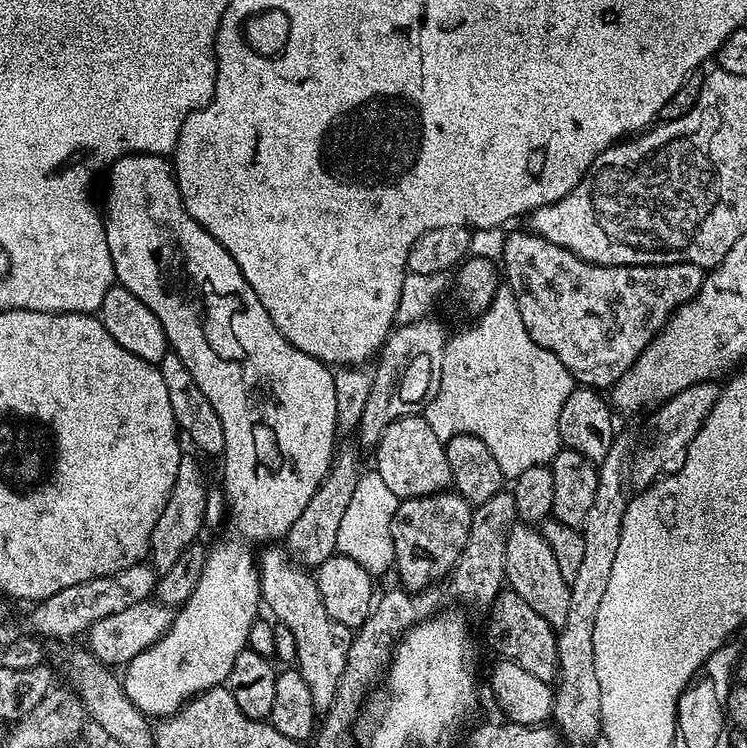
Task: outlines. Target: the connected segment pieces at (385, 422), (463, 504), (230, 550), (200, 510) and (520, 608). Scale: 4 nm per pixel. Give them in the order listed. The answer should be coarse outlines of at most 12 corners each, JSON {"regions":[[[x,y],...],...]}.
{"regions":[[[432,318],[393,327],[374,364],[359,443],[440,384],[449,333]],[[455,490],[397,503],[394,568],[417,594],[451,573],[473,505]],[[224,540],[122,683],[148,718],[223,685],[262,612],[257,561]],[[181,455],[147,559],[170,570],[205,527],[209,485]],[[518,594],[490,605],[497,657],[552,684],[557,629]]]}

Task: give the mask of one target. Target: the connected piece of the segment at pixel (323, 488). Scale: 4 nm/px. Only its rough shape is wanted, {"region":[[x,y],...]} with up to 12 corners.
{"region":[[341,443],[286,537],[305,570],[336,552],[338,526],[362,475],[361,449]]}

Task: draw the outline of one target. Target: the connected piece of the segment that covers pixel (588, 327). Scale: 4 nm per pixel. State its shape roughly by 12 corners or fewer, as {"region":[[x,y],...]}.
{"region":[[507,233],[530,338],[611,389],[705,269],[592,264]]}

